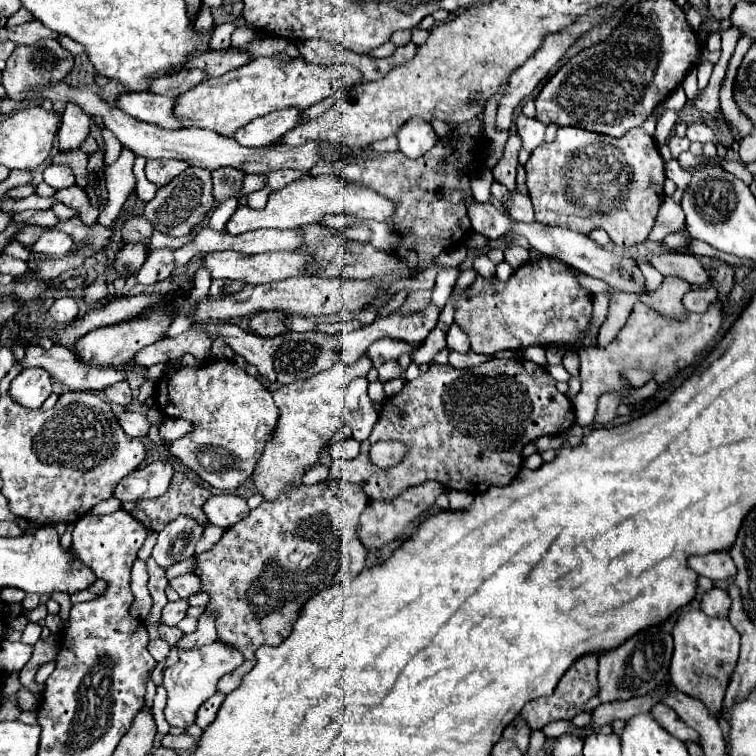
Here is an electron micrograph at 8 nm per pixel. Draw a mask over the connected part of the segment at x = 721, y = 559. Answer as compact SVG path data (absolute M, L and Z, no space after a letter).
M713 551L705 555L691 555L687 559L687 565L703 577L709 579L725 579L729 575L735 575L737 567L733 565L733 559L729 557L727 551Z

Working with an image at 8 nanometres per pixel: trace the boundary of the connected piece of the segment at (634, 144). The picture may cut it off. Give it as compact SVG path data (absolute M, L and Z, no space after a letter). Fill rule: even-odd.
M559 127L555 141L537 147L525 163L525 169L529 197L535 207L535 221L579 233L591 233L593 229L603 227L619 247L631 247L649 237L665 197L663 157L653 137L641 127L631 129L621 139L577 127ZM577 151L581 151L581 191L571 189L569 185L573 181L571 161L577 157ZM607 191L615 191L615 197L607 199Z

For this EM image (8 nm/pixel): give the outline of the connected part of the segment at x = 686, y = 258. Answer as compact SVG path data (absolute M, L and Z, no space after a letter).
M665 253L659 257L647 257L647 259L663 277L677 275L689 281L691 285L707 285L711 281L709 271L691 253Z

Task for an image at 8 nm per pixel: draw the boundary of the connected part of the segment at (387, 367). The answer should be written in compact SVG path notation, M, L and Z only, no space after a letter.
M387 361L387 363L381 365L377 371L379 371L379 381L381 381L381 383L391 381L391 379L403 375L403 367L401 367L397 361Z

